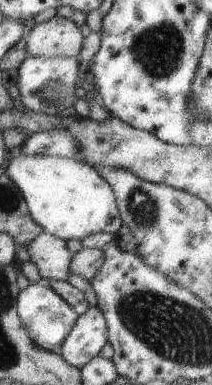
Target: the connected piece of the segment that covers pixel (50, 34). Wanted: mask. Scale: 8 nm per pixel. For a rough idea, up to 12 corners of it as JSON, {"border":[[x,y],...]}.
{"border":[[59,16],[25,36],[29,57],[79,58],[79,28]]}

